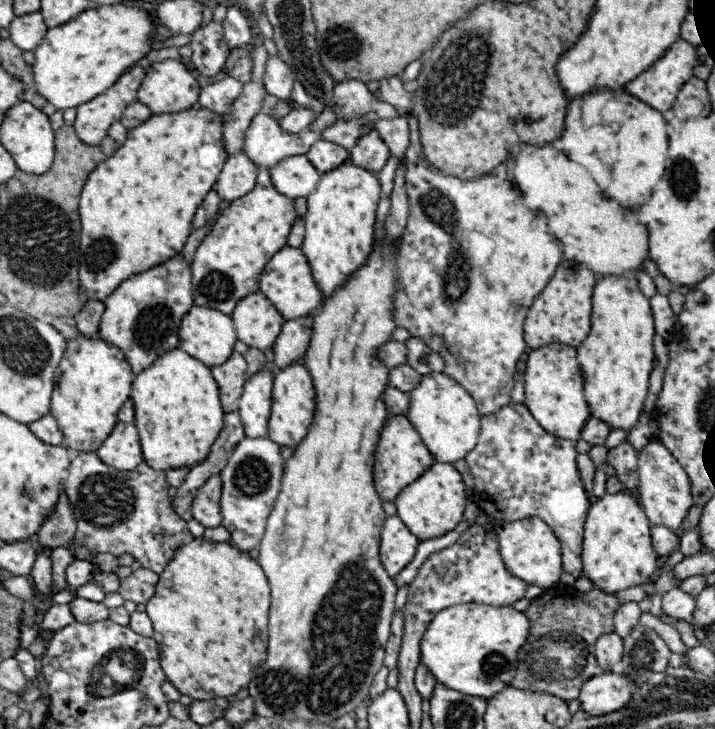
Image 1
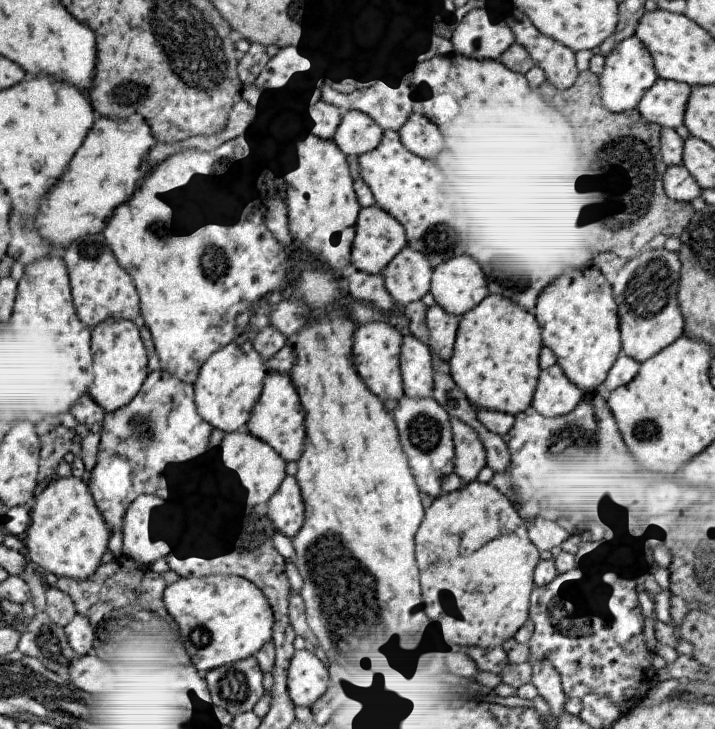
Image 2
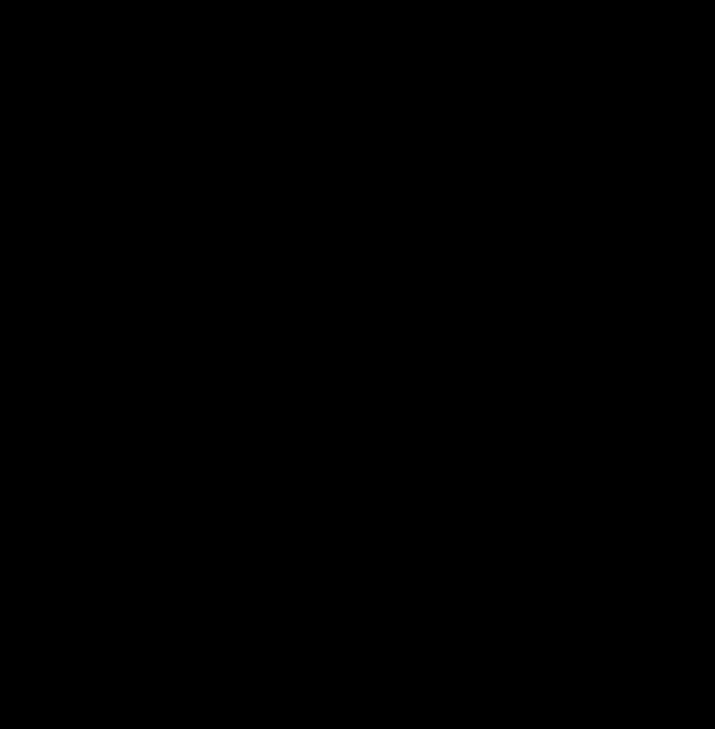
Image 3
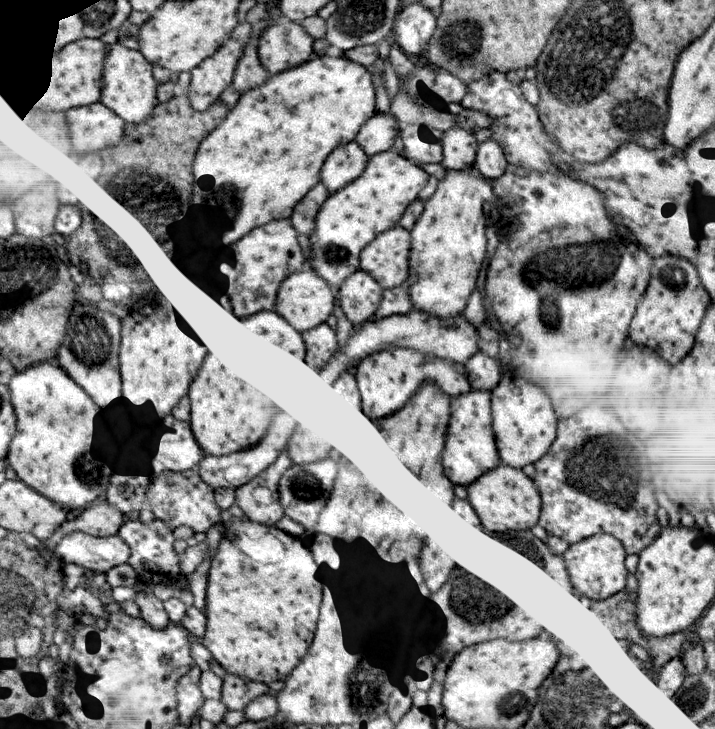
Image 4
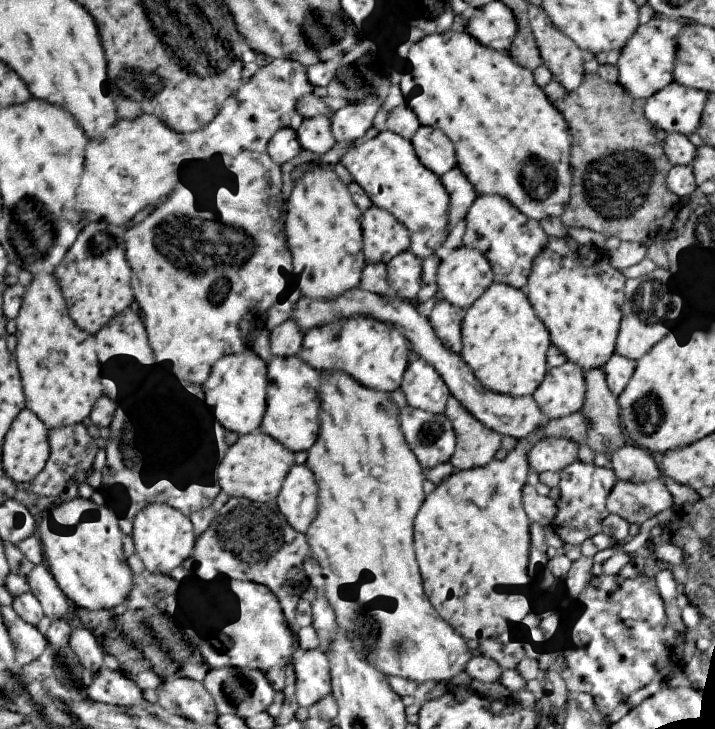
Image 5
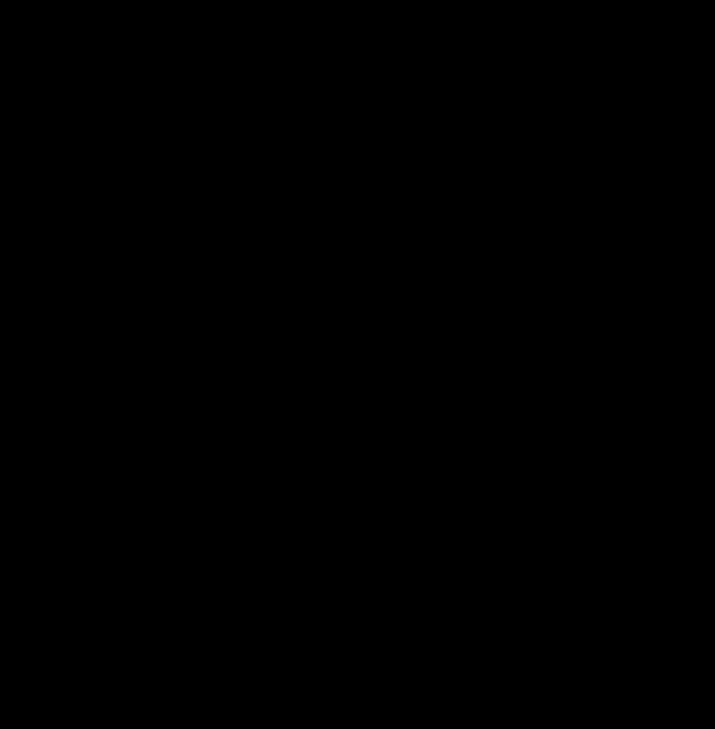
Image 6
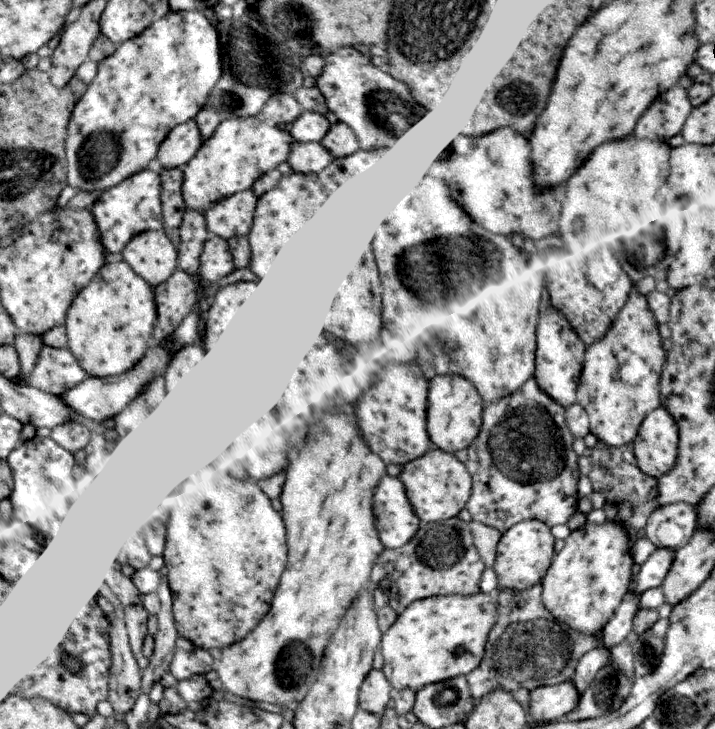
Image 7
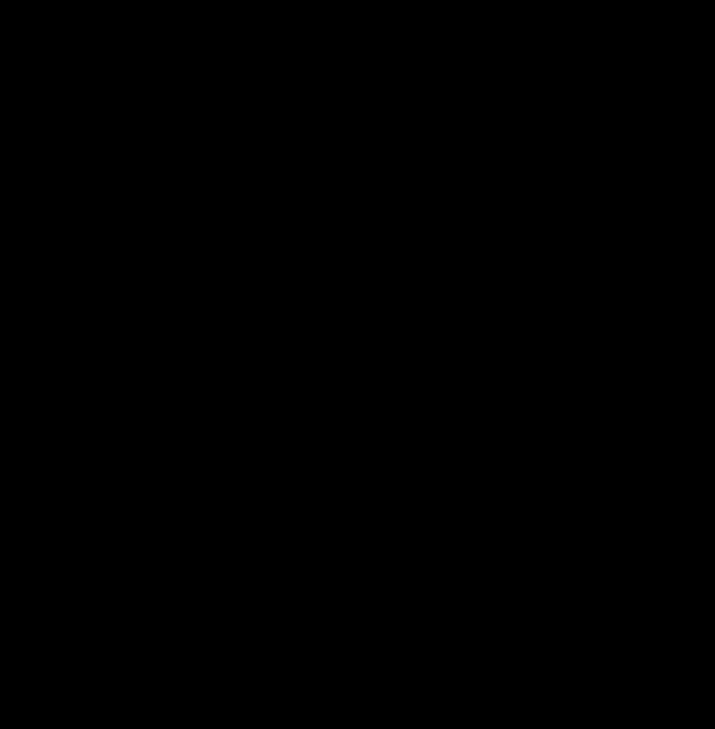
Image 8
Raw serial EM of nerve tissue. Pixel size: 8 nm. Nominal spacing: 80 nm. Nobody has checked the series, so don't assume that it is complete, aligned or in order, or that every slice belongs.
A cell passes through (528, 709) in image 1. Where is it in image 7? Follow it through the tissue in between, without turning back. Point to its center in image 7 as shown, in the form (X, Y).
(498, 713)

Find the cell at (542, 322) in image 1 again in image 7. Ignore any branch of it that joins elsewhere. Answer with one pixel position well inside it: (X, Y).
(583, 280)

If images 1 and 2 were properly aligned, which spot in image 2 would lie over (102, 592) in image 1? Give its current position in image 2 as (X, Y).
(580, 536)

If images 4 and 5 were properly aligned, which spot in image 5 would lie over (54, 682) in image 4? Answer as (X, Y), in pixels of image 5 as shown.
(678, 638)

